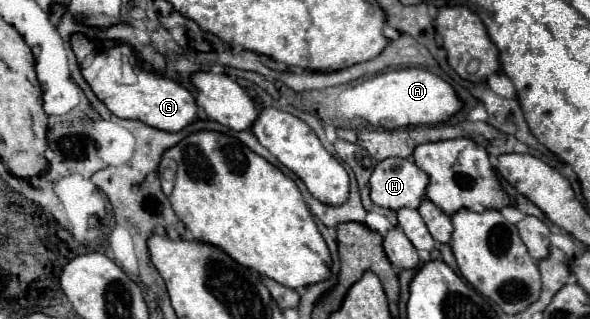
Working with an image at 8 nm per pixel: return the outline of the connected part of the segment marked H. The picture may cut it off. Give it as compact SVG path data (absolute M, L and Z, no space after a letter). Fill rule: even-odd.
M392 157L380 161L370 177L370 197L384 209L398 211L402 207L418 209L426 195L428 175L410 159Z

